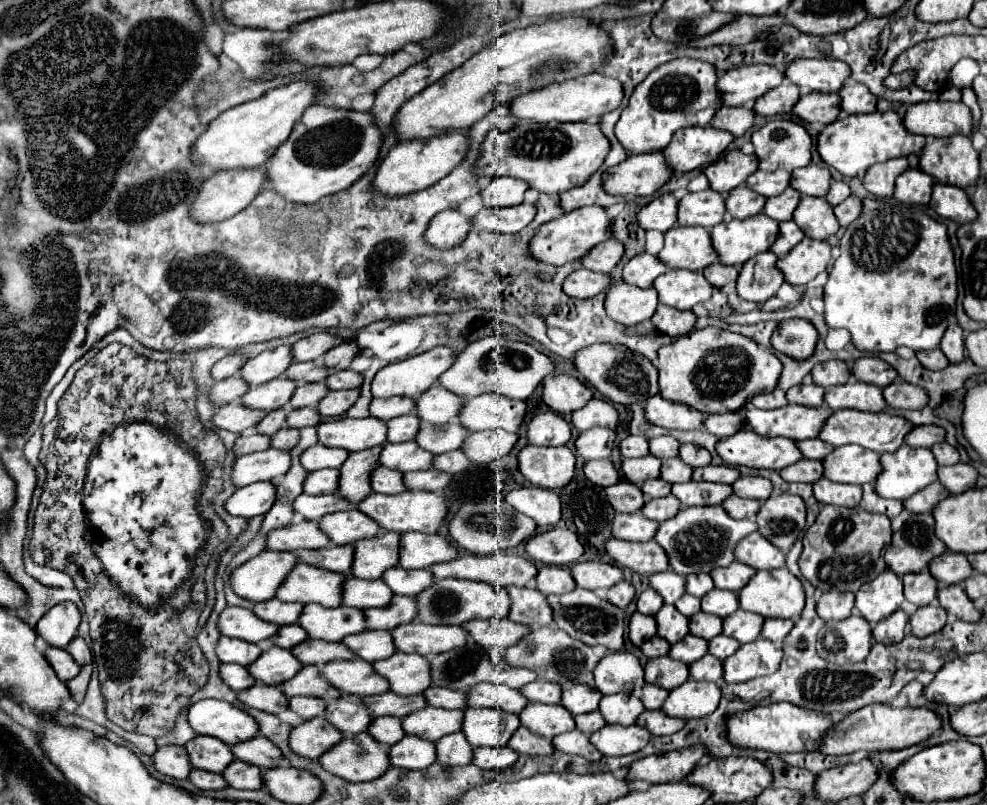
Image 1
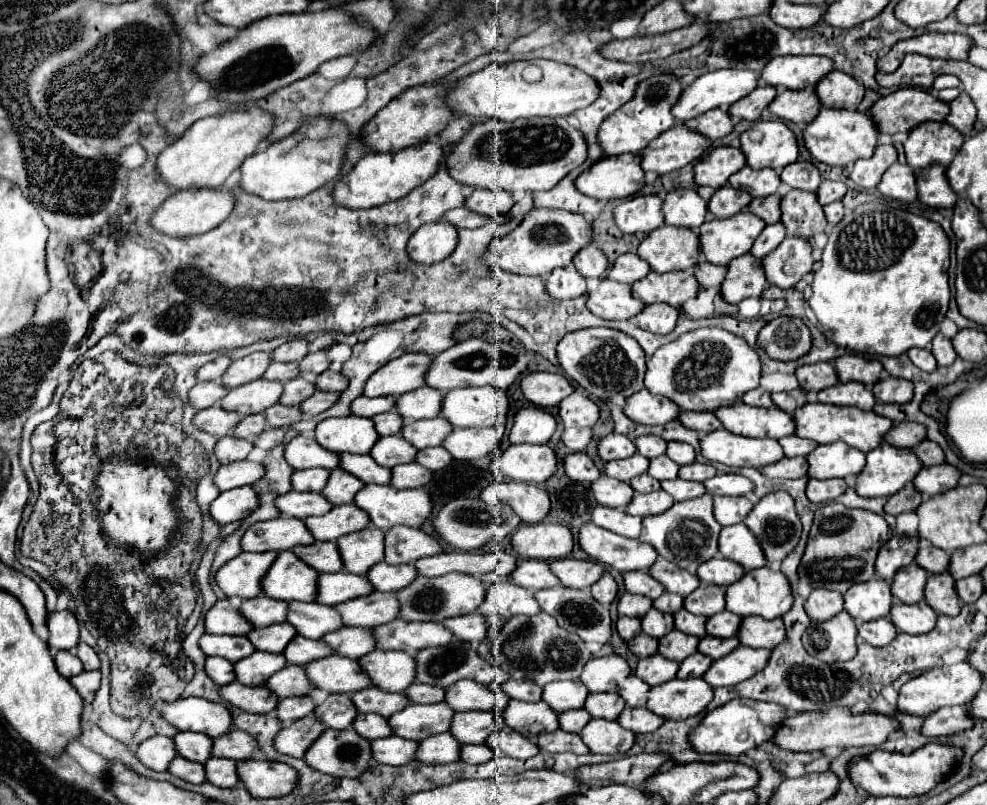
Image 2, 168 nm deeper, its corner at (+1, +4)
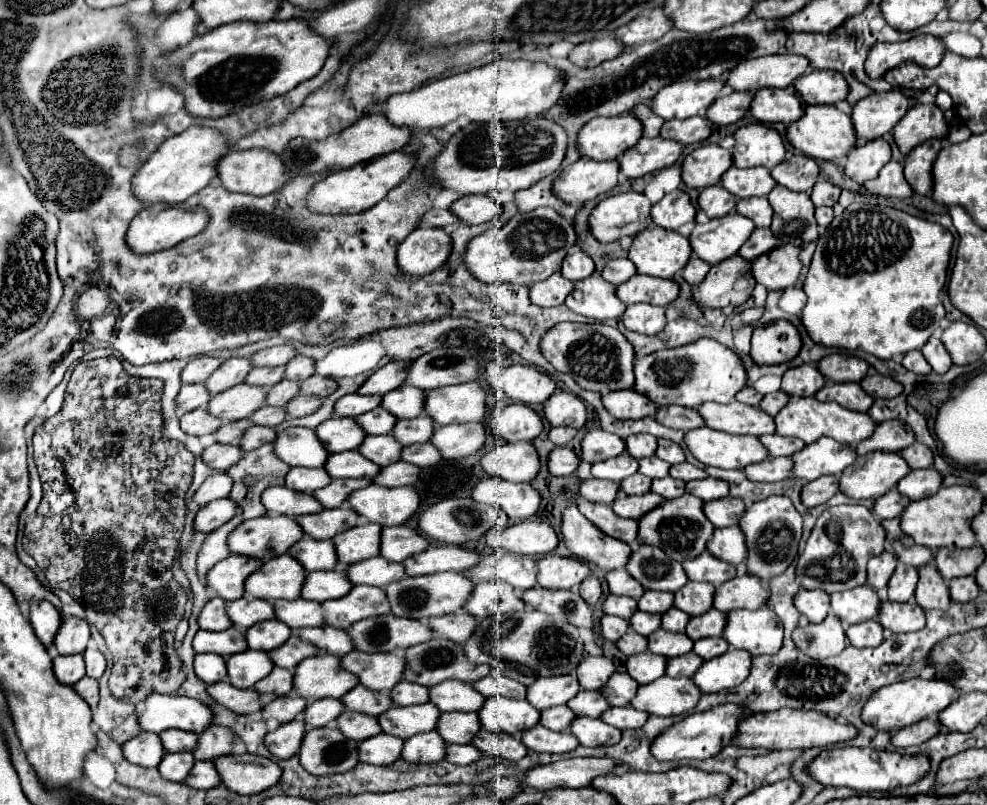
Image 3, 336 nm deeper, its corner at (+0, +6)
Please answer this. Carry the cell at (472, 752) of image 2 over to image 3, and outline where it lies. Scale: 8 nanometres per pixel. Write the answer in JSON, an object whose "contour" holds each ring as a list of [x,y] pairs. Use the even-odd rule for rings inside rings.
{"contour":[[[449,744],[447,746],[447,760],[453,764],[473,764],[479,758],[483,758],[483,754],[479,754],[479,750],[475,750],[475,746],[471,744]]]}

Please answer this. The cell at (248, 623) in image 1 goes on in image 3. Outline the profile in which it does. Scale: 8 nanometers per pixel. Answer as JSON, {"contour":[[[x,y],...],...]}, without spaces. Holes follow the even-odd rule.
{"contour":[[[213,598],[205,604],[201,616],[199,616],[199,626],[201,630],[209,630],[209,632],[219,632],[219,630],[227,630],[233,626],[233,622],[227,618],[227,610],[225,610],[227,602],[221,598]]]}

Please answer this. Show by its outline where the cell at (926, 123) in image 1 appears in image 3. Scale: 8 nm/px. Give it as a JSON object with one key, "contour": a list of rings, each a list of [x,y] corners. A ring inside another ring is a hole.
{"contour":[[[889,90],[889,92],[873,92],[867,98],[859,100],[853,106],[853,126],[855,126],[855,134],[859,140],[875,140],[881,138],[883,134],[891,132],[895,128],[895,122],[899,122],[899,118],[903,118],[903,114],[907,114],[907,110],[911,108],[911,98],[907,94],[903,94],[901,90]]]}

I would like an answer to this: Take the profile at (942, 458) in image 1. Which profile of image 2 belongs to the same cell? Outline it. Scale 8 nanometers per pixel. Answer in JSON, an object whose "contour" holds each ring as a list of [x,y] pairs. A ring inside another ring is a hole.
{"contour":[[[922,440],[916,448],[914,448],[914,454],[920,458],[920,462],[924,466],[936,466],[936,464],[942,464],[944,462],[944,452],[942,448],[932,442],[932,440]]]}

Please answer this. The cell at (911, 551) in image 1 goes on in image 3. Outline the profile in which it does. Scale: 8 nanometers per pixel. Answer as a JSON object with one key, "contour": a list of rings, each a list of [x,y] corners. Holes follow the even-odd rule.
{"contour":[[[883,552],[883,554],[875,556],[875,558],[871,558],[869,568],[867,568],[867,584],[871,588],[875,588],[875,590],[885,588],[889,578],[891,578],[891,574],[895,572],[897,562],[899,560],[891,552]]]}

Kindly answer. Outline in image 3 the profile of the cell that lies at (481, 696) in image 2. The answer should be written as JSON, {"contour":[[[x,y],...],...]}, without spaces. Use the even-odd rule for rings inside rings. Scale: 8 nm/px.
{"contour":[[[445,680],[437,686],[431,686],[429,690],[431,702],[441,712],[479,712],[483,708],[483,694],[479,694],[469,682],[459,680]]]}

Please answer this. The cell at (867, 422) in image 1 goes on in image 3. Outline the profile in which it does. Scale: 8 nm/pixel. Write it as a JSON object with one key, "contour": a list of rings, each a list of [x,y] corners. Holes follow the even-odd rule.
{"contour":[[[793,396],[791,402],[775,416],[775,424],[777,424],[777,434],[801,438],[805,444],[811,444],[821,436],[831,436],[833,440],[847,444],[847,446],[853,446],[853,448],[859,442],[867,440],[877,426],[863,412],[851,412],[851,410],[847,410],[835,402],[819,402],[815,396],[811,396],[811,398]]]}

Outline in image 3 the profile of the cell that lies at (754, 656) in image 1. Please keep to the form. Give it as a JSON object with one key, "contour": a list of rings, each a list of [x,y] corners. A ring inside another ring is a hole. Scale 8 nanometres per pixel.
{"contour":[[[729,648],[727,654],[703,662],[693,676],[693,682],[703,690],[703,694],[721,692],[739,686],[749,676],[749,670],[751,654],[747,654],[747,650]]]}

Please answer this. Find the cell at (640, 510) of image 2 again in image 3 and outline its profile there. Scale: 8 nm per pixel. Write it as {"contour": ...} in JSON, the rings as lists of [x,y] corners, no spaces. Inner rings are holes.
{"contour":[[[647,492],[641,496],[619,496],[613,502],[613,510],[623,518],[641,518],[643,514],[647,514],[647,510],[659,506],[659,502],[663,502],[663,498],[659,498],[659,494],[655,492]]]}

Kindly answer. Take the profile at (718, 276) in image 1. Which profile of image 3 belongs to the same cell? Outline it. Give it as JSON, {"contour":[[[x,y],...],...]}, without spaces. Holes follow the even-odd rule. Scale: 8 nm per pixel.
{"contour":[[[691,258],[687,262],[687,266],[683,268],[683,278],[691,284],[691,286],[697,286],[699,282],[703,282],[703,278],[707,276],[707,272],[711,270],[711,264],[703,262],[701,258]]]}

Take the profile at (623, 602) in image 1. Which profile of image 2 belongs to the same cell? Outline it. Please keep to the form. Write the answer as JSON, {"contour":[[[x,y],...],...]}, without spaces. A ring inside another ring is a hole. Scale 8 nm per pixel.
{"contour":[[[604,572],[600,576],[600,580],[590,586],[590,592],[592,592],[592,598],[598,600],[600,604],[610,604],[618,594],[618,586],[616,586],[614,578],[608,572]]]}

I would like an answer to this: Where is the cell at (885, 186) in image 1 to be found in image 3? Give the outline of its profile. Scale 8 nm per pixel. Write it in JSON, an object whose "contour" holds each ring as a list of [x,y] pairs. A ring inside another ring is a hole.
{"contour":[[[883,138],[871,140],[847,154],[845,174],[855,182],[865,184],[867,180],[879,176],[879,170],[887,160],[891,160],[891,146]]]}

